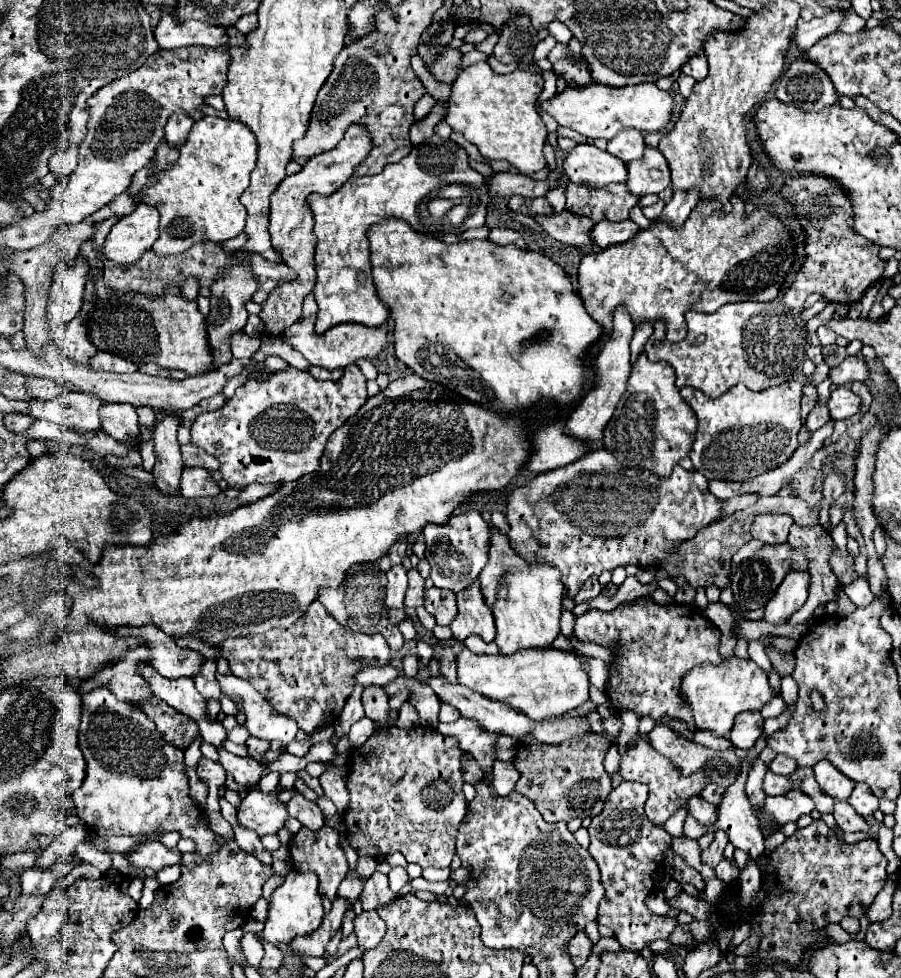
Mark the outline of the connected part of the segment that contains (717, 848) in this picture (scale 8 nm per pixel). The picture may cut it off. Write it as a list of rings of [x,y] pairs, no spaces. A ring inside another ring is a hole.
[[[718,829],[716,839],[712,841],[712,845],[701,853],[702,863],[708,865],[708,867],[716,867],[723,860],[726,843],[728,843],[728,835],[722,829]]]

